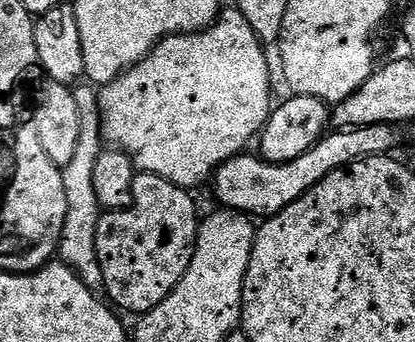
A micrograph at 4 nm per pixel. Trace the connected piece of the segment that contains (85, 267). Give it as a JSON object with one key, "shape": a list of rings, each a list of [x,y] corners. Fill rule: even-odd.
{"shape":[[[81,82],[73,88],[75,107],[79,113],[79,143],[75,146],[75,155],[71,162],[61,169],[63,190],[67,193],[67,218],[63,222],[60,263],[66,264],[88,288],[104,289],[103,270],[99,270],[99,250],[95,250],[95,234],[99,230],[99,222],[103,215],[101,203],[95,198],[95,162],[103,151],[101,134],[101,111],[99,110],[98,85]]]}

